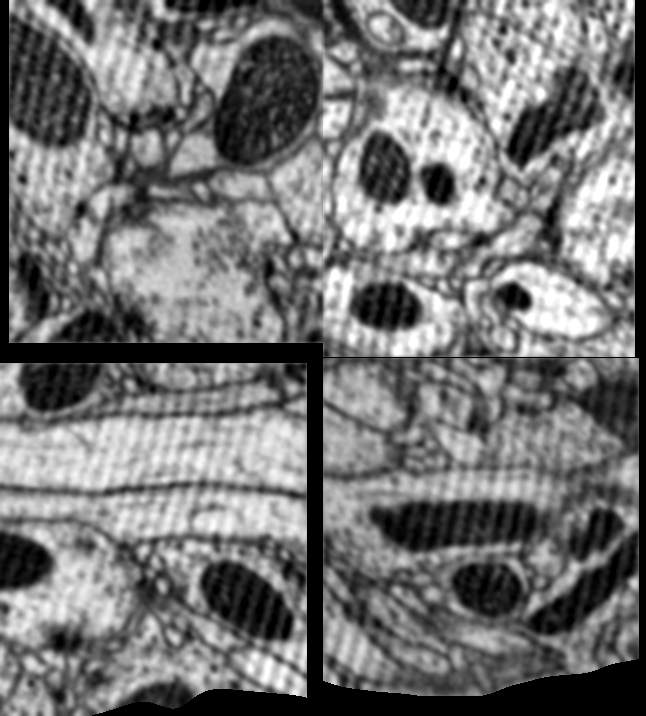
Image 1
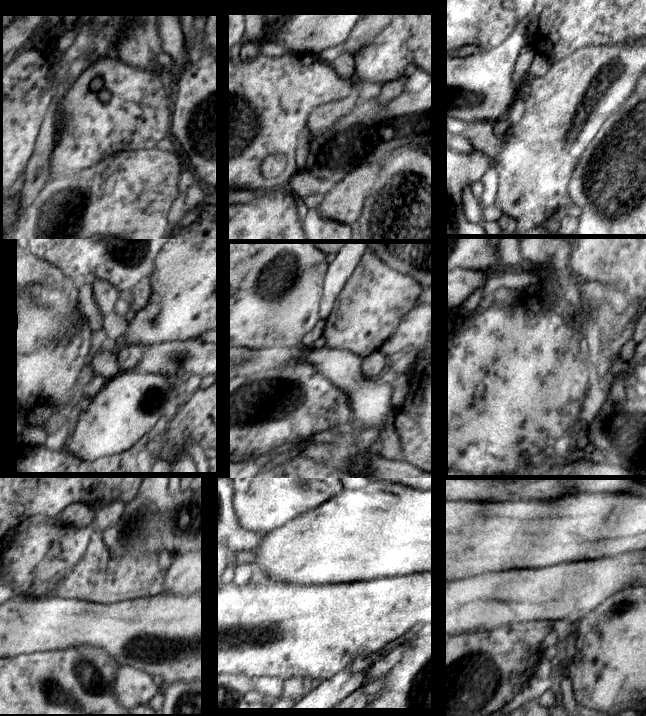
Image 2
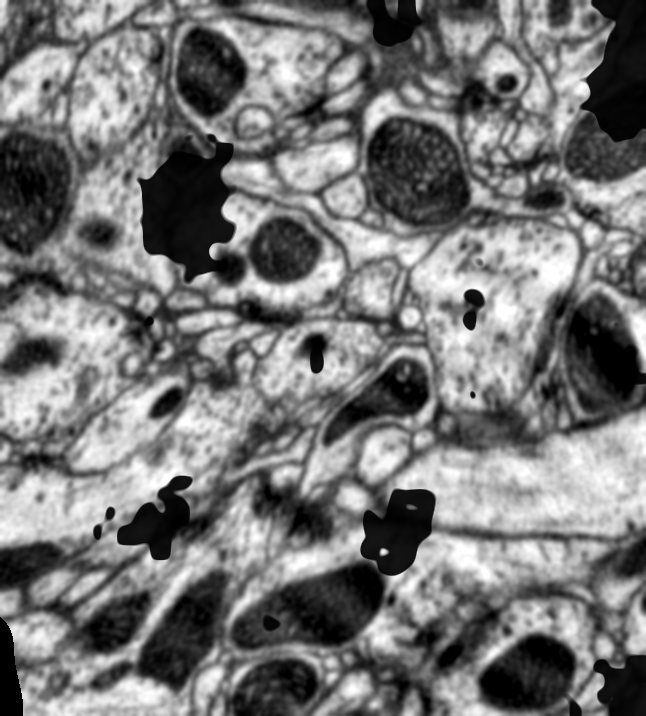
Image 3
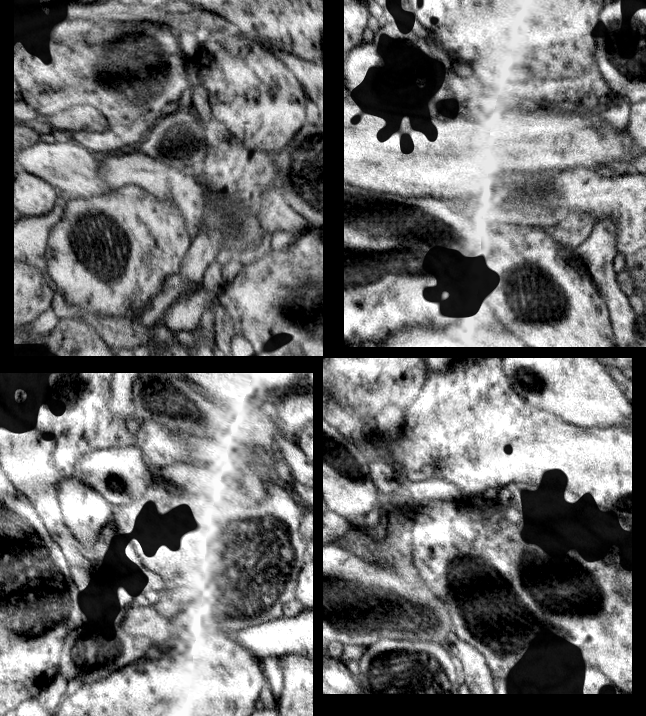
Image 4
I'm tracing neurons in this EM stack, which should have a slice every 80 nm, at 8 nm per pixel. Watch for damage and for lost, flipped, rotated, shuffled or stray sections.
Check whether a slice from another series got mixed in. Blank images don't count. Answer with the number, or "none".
none

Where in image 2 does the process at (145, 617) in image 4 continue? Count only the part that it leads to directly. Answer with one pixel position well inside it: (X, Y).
(545, 249)

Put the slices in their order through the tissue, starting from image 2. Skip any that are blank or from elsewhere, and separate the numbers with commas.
2, 1, 3, 4

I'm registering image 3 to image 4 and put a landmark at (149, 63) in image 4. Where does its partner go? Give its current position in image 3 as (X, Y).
(195, 63)

